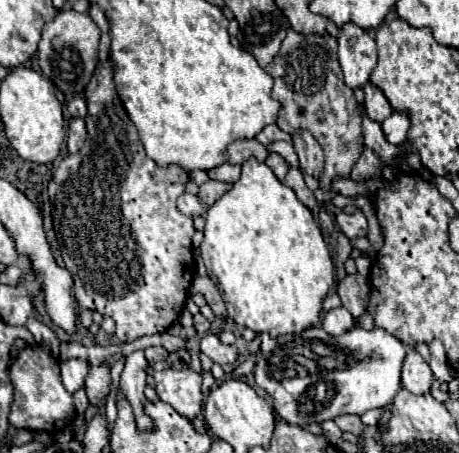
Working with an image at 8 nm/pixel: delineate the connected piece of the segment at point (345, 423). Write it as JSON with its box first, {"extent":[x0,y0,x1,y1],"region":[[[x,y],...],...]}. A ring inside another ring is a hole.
{"extent":[336,415,364,437],"region":[[[342,415],[342,417],[336,417],[336,425],[342,429],[342,431],[350,431],[358,437],[364,435],[364,423],[360,421],[358,415]]]}

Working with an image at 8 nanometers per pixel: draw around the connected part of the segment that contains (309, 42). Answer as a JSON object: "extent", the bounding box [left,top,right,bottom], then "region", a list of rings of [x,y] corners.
{"extent":[266,29,364,191],"region":[[[288,29],[286,39],[280,45],[280,51],[276,53],[276,57],[266,65],[266,73],[274,79],[274,89],[272,95],[274,99],[280,101],[282,109],[278,115],[278,127],[286,133],[300,133],[304,129],[308,129],[316,141],[322,145],[324,155],[326,155],[326,167],[324,173],[320,175],[320,189],[328,191],[330,189],[330,181],[340,175],[340,177],[348,177],[352,167],[356,165],[356,161],[360,159],[362,151],[364,151],[364,133],[360,129],[360,109],[358,109],[358,101],[354,99],[354,93],[350,87],[344,85],[342,79],[342,69],[336,57],[336,37],[330,33],[318,35],[318,33],[310,33],[310,35],[302,35],[294,29]]]}

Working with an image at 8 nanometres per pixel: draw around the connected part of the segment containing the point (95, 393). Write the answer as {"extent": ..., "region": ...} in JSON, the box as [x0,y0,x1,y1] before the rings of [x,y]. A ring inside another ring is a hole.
{"extent":[86,365,110,405],"region":[[[100,365],[100,367],[90,367],[90,373],[86,377],[86,393],[90,403],[102,405],[100,399],[104,395],[108,395],[110,391],[110,367],[108,365]]]}

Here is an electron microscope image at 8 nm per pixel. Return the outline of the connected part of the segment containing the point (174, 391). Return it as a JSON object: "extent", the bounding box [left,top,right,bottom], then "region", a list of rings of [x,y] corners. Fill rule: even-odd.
{"extent":[154,367,202,419],"region":[[[166,367],[154,373],[154,381],[156,381],[156,393],[160,401],[172,405],[176,413],[180,413],[186,419],[194,419],[200,413],[202,373],[194,371],[192,367],[186,369]]]}

